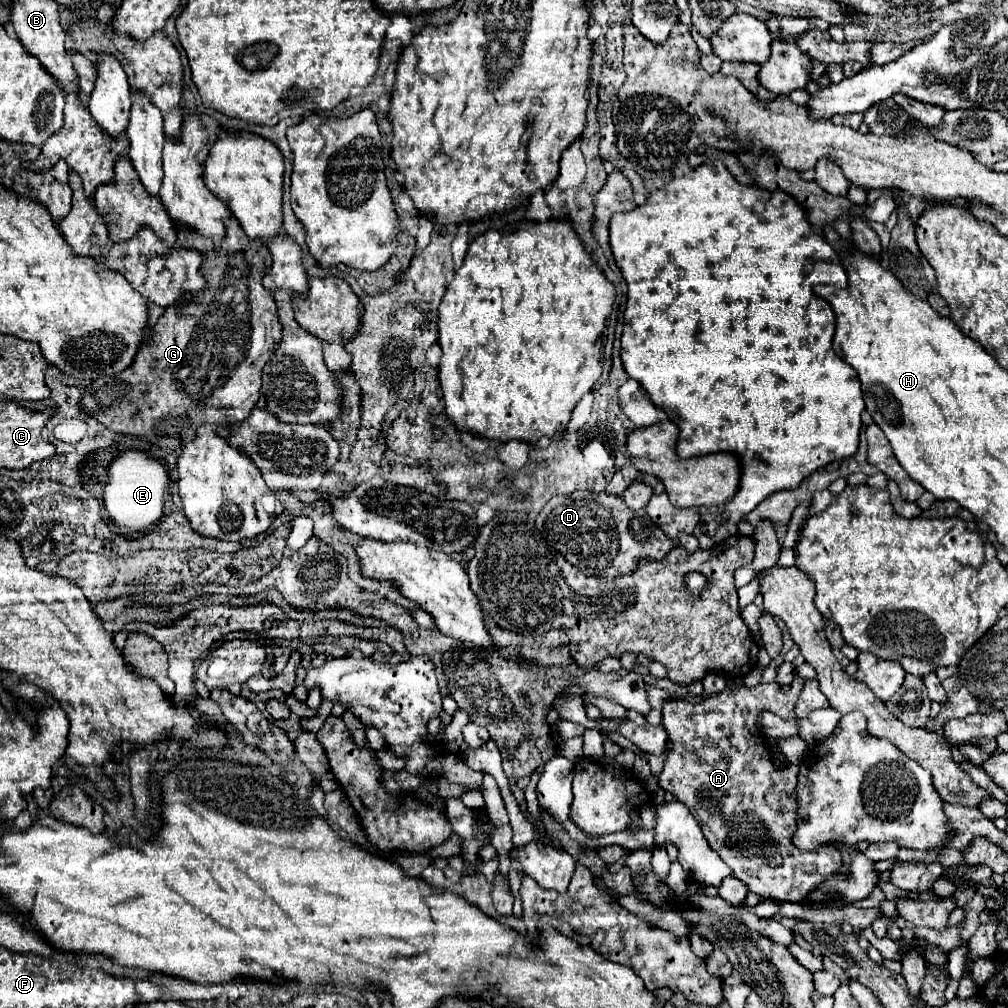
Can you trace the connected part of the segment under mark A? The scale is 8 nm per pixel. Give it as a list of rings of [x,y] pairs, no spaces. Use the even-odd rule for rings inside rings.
[[[795,676],[791,684],[789,692],[782,692],[782,688],[776,684],[776,682],[770,682],[770,684],[760,684],[756,688],[736,688],[736,690],[728,690],[728,692],[722,692],[718,696],[712,696],[704,702],[688,702],[688,700],[682,700],[682,698],[670,698],[668,702],[664,702],[662,706],[662,724],[668,732],[668,742],[670,742],[670,750],[668,750],[668,756],[664,760],[664,768],[658,776],[658,784],[660,788],[664,788],[666,792],[674,794],[680,802],[684,802],[690,812],[694,814],[694,818],[700,822],[700,828],[702,828],[702,834],[706,838],[706,842],[710,844],[712,850],[716,850],[720,854],[720,858],[724,862],[728,862],[728,866],[734,870],[734,876],[738,880],[742,880],[750,892],[762,896],[762,898],[770,898],[770,900],[786,900],[786,902],[796,902],[800,900],[800,896],[804,896],[804,892],[810,892],[812,888],[816,888],[816,884],[820,884],[820,880],[824,880],[824,876],[830,876],[832,872],[836,872],[836,868],[842,866],[842,858],[840,858],[840,852],[836,848],[820,848],[816,852],[800,852],[796,850],[796,846],[790,842],[792,838],[792,832],[796,830],[796,822],[794,822],[794,812],[796,812],[796,794],[794,794],[794,786],[796,786],[796,772],[798,772],[798,766],[796,764],[778,764],[776,758],[772,756],[772,748],[768,746],[768,738],[760,732],[758,728],[758,712],[761,710],[768,710],[776,715],[779,715],[786,720],[794,720],[796,714],[794,712],[795,704],[798,700],[802,686],[804,685],[804,679],[800,676]]]

